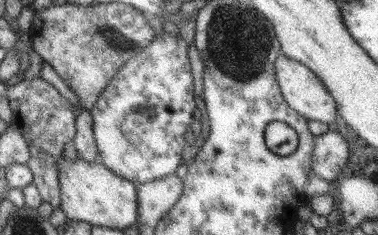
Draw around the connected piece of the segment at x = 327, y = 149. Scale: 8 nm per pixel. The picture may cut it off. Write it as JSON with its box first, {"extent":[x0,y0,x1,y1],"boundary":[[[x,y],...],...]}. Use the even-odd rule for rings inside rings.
{"extent":[311,131,348,182],"boundary":[[[330,131],[314,136],[314,140],[311,152],[311,171],[324,180],[334,182],[348,164],[347,142],[338,132]]]}

